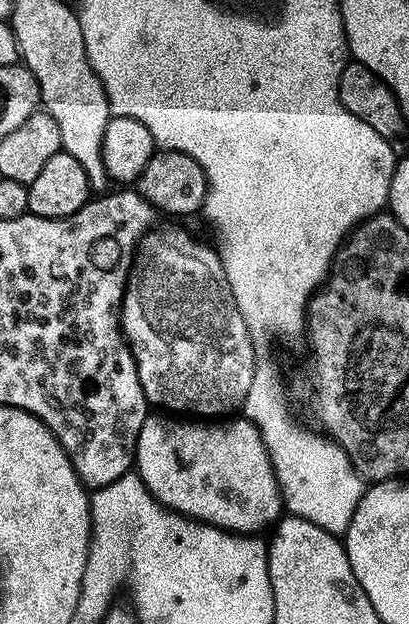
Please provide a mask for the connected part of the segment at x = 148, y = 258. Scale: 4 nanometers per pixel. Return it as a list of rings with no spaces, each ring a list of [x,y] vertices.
[[[169,225],[166,229],[154,227],[145,234],[137,243],[133,255],[133,266],[129,268],[129,278],[125,284],[125,297],[121,301],[121,332],[125,334],[125,342],[129,344],[129,350],[133,352],[135,367],[139,375],[139,383],[145,392],[145,398],[150,406],[159,408],[161,411],[168,411],[173,415],[188,415],[193,419],[225,419],[244,406],[247,399],[247,391],[251,391],[253,382],[253,341],[249,324],[243,319],[243,315],[237,306],[235,295],[231,291],[231,283],[227,283],[227,271],[225,262],[216,248],[204,245],[197,237],[192,237],[185,229],[176,229]]]

